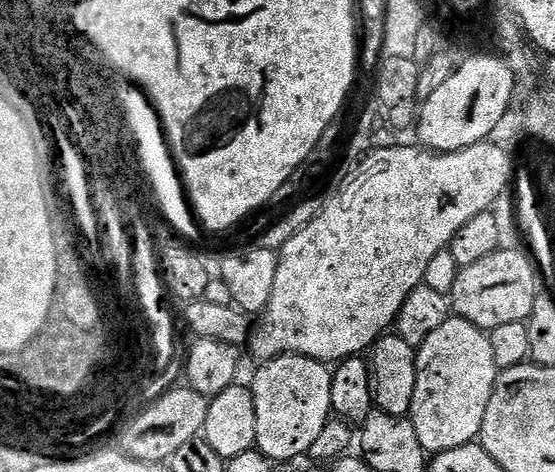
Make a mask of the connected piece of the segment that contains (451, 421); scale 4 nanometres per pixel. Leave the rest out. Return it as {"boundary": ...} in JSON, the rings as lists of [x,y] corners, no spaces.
{"boundary":[[[450,317],[416,348],[417,376],[411,418],[426,453],[450,451],[474,442],[483,429],[499,368],[488,334],[466,319]]]}

